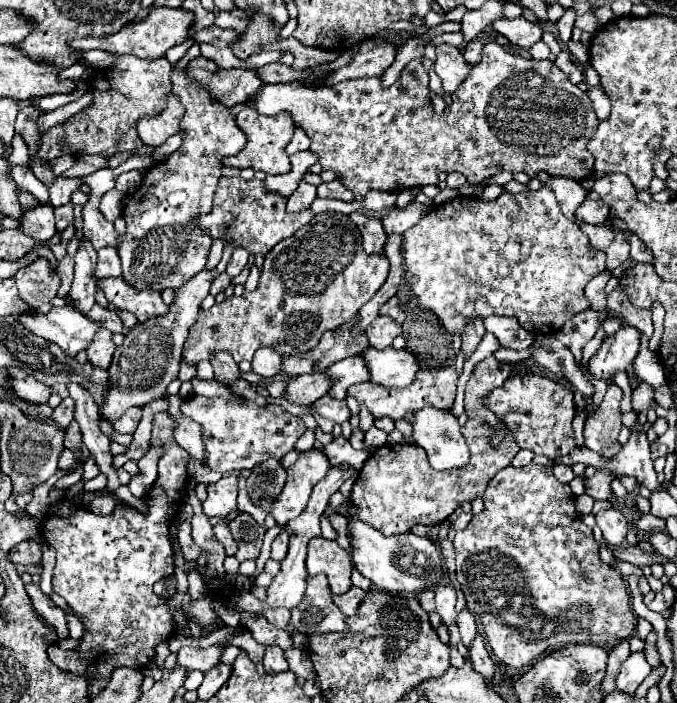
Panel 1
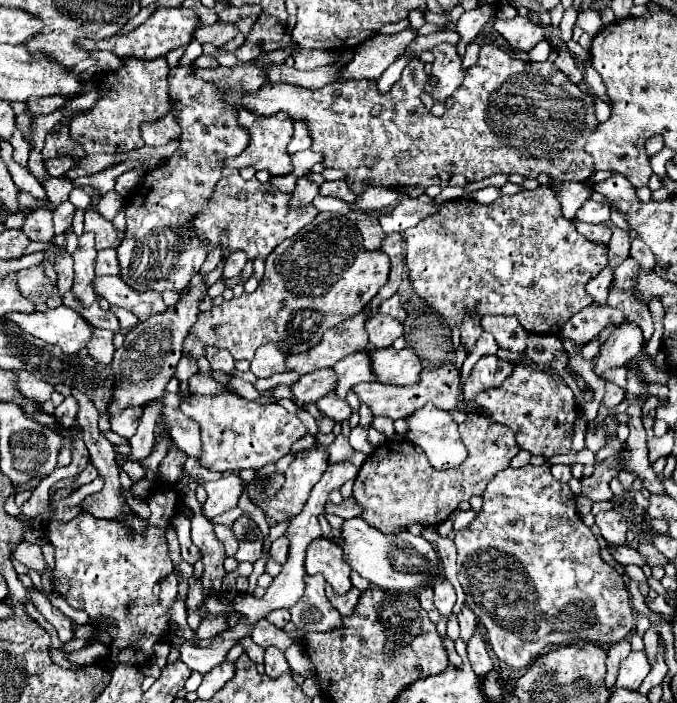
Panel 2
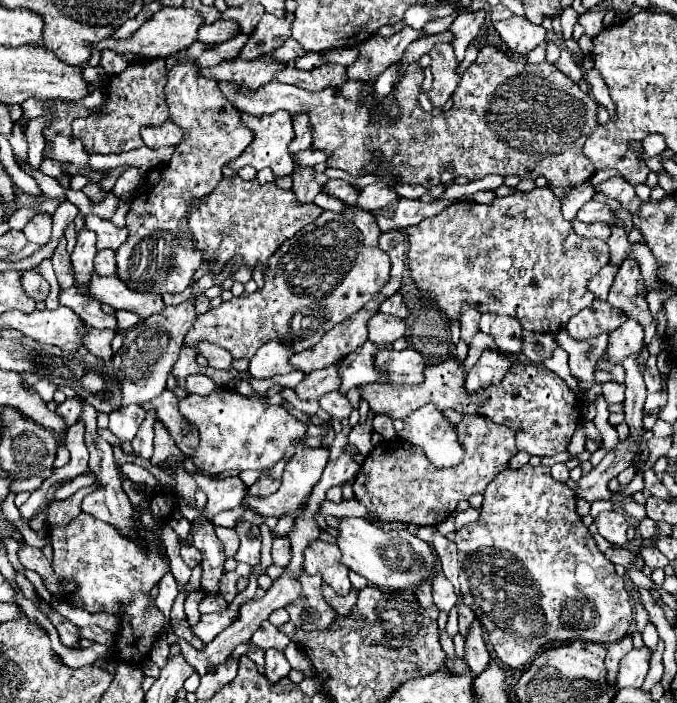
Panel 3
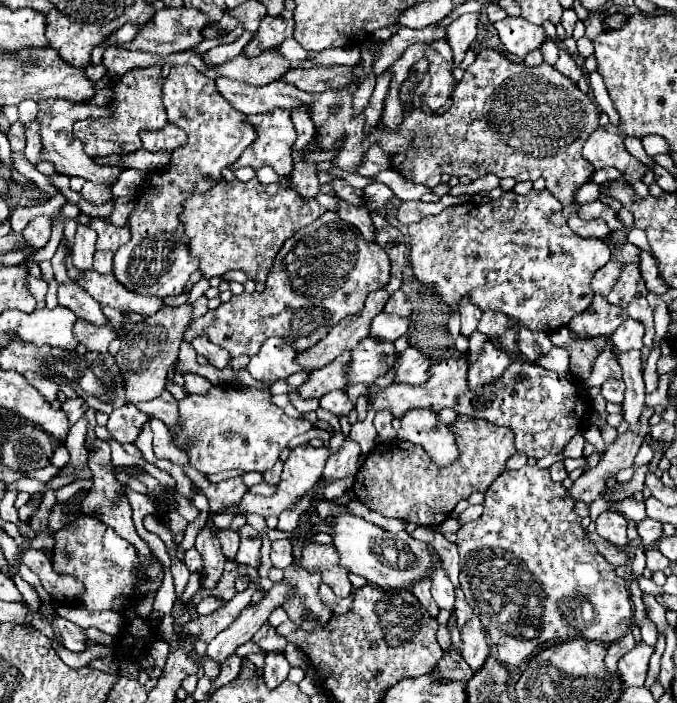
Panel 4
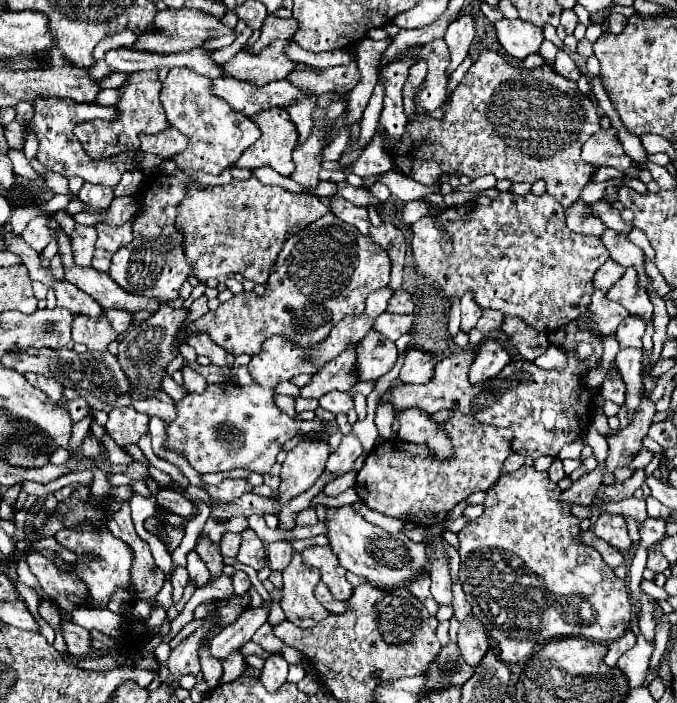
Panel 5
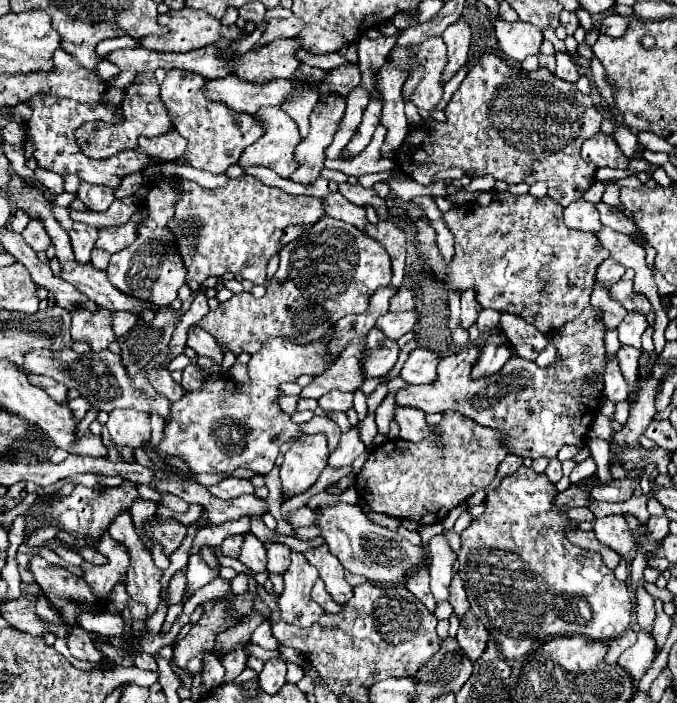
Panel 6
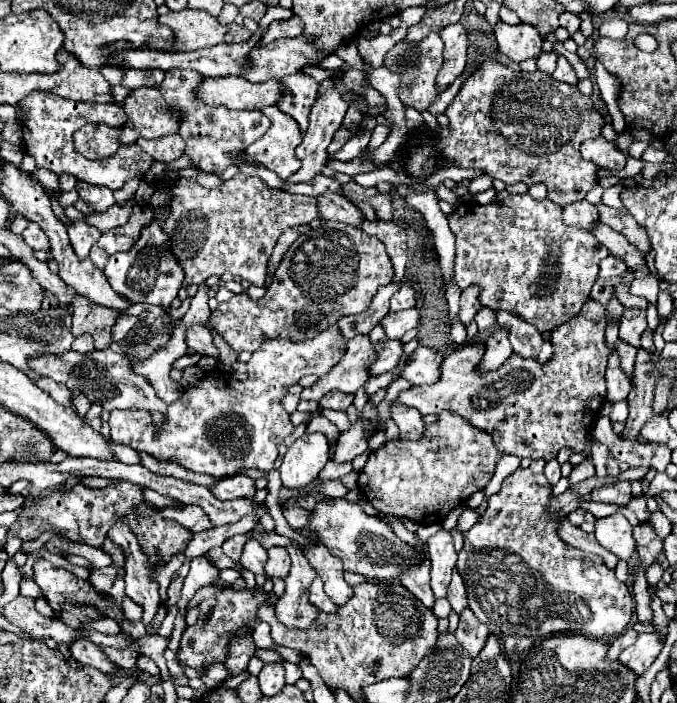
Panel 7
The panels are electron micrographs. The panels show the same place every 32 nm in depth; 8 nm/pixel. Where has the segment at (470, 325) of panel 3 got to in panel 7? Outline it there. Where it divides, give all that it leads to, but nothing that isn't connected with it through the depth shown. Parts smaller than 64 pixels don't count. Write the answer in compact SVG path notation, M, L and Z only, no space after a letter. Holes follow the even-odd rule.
M468 286L466 290L462 290L462 296L460 296L460 320L464 324L472 322L474 316L476 316L476 310L480 310L478 294L480 294L478 286Z

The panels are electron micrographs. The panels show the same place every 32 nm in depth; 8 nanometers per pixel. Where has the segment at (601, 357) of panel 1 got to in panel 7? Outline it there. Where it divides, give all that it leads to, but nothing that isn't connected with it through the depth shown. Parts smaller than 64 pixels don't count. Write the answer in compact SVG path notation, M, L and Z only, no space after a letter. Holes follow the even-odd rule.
M626 308L620 318L620 338L628 344L640 348L640 336L648 328L646 324L646 310L640 308Z

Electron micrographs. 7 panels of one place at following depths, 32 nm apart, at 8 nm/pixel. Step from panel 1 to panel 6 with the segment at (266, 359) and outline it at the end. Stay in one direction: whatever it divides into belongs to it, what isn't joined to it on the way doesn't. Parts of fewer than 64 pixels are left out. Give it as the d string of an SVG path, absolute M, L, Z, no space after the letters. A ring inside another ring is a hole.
M328 330L322 338L308 342L308 344L294 344L284 338L272 338L262 344L262 348L252 354L248 362L248 376L250 380L246 384L238 384L232 378L224 376L218 380L204 380L200 390L186 392L178 402L170 406L170 418L164 426L164 438L160 444L150 444L150 414L146 412L136 412L134 408L128 410L112 410L110 420L108 420L108 430L114 440L114 444L124 444L130 448L142 448L144 444L150 446L152 452L160 460L166 456L176 456L186 462L186 466L200 474L200 472L212 472L212 474L224 474L224 472L234 472L236 468L250 468L258 474L268 474L274 468L276 456L280 446L294 436L294 432L300 428L290 420L290 416L278 406L280 398L280 384L296 382L302 374L322 374L328 370L328 366L336 360L336 356L330 356L328 344L334 338L334 330ZM316 415L310 421L302 423L302 432L304 434L323 433L326 435L330 452L336 449L341 437L341 431L336 423L327 417Z

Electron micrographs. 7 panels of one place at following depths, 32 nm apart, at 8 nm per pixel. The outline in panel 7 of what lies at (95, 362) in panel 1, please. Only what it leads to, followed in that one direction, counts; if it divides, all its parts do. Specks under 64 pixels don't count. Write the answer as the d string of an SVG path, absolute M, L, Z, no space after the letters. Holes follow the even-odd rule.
M84 296L74 298L72 306L74 306L72 334L82 336L84 332L88 332L92 334L96 348L110 346L110 332L112 332L112 326L116 324L118 310L94 304Z

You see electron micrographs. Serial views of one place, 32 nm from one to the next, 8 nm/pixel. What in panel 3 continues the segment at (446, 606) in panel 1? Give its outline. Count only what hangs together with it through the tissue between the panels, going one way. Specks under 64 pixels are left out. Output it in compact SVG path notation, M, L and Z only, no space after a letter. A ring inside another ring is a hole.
M436 572L436 576L432 578L432 596L434 596L434 604L444 612L450 612L456 606L458 596L450 580L444 576L444 572Z

